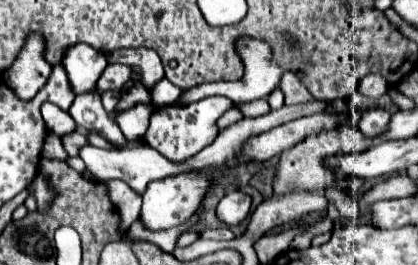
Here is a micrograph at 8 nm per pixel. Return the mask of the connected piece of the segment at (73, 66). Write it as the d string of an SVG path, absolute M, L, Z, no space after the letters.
M86 43L72 45L60 59L60 65L64 67L70 87L76 95L80 93L94 93L96 91L96 81L106 69L108 61L106 55L98 53Z

